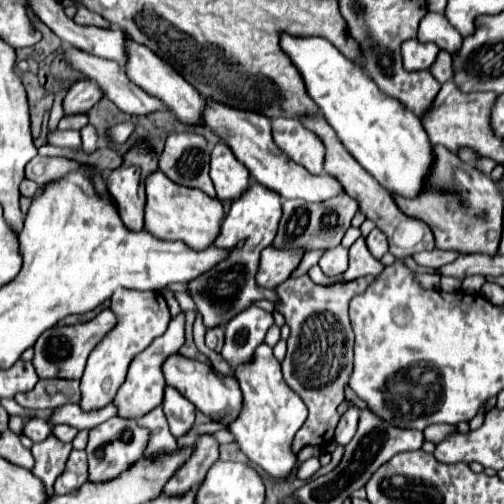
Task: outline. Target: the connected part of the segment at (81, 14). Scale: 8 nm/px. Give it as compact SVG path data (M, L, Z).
M78 7L74 21L76 21L78 25L96 25L96 27L110 27L110 23L108 23L104 17L100 17L98 13L92 13L92 11L90 11L90 9L86 9L86 7Z

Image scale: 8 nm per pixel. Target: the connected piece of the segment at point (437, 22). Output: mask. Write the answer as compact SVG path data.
M428 11L424 15L424 19L420 21L418 39L432 41L440 49L446 49L450 53L454 53L462 45L462 35L456 33L456 29L452 29L452 25L448 25L448 19L442 13L434 13L434 11Z

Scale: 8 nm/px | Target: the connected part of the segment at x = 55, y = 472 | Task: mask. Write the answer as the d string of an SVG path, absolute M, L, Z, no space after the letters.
M50 433L50 437L46 437L44 441L32 445L32 455L36 459L32 473L44 483L48 493L52 493L52 485L56 477L64 471L70 451L72 451L72 443L60 441L54 433Z

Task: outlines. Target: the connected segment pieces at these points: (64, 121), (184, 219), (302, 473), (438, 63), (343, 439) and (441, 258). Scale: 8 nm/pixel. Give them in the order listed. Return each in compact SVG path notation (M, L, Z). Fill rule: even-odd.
M80 113L80 115L70 115L70 117L62 117L58 129L82 129L88 125L88 115Z
M162 171L152 173L146 179L146 215L144 229L158 239L184 241L192 249L212 247L220 235L220 225L224 221L224 207L218 197L208 197L200 189L180 187L170 181Z
M310 457L310 459L306 459L306 461L298 467L296 477L302 479L302 481L306 481L306 479L310 479L318 469L320 469L320 459L318 459L318 457Z
M440 51L438 57L436 57L436 61L434 61L432 67L430 67L430 73L432 73L440 83L450 81L450 79L452 79L452 57L450 57L450 53Z
M344 401L346 405L348 405L348 409L346 409L346 413L342 415L342 419L340 419L340 423L338 423L338 427L336 427L336 435L334 435L334 439L340 443L340 445L348 445L350 443L350 439L354 437L354 433L356 433L356 425L358 425L358 417L360 417L360 409L352 403L352 401Z
M434 249L434 251L420 251L420 253L416 253L412 259L414 259L418 265L422 265L422 267L432 267L432 269L436 269L436 267L442 267L442 265L446 265L446 263L452 263L456 257L458 257L458 253L454 253L454 251Z

